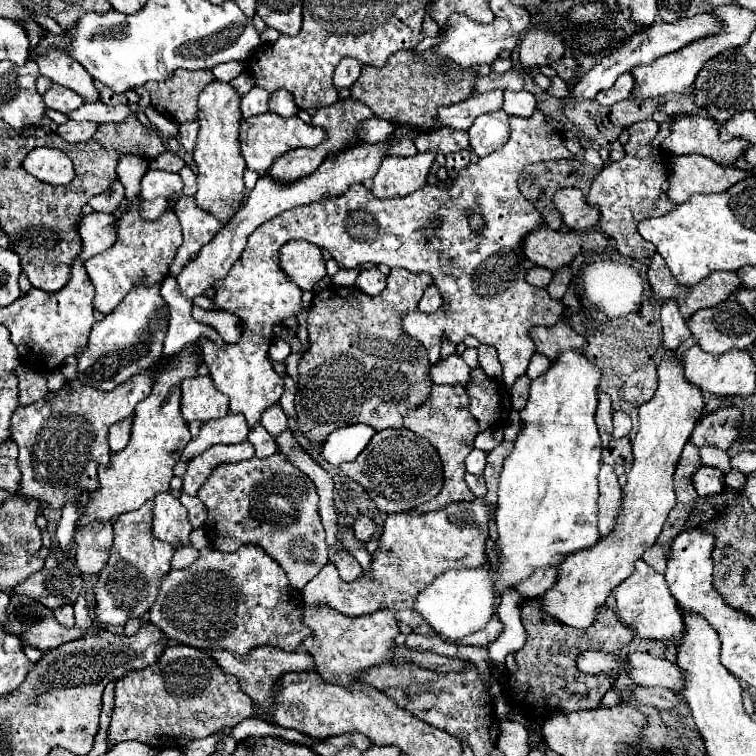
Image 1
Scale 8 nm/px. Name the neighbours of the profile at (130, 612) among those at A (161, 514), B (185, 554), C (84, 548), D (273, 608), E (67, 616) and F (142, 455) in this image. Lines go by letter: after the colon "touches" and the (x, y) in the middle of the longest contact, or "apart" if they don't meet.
A: touches (151, 529)
B: touches (171, 558)
C: touches (110, 549)
D: touches (157, 593)
E: apart
F: touches (131, 510)

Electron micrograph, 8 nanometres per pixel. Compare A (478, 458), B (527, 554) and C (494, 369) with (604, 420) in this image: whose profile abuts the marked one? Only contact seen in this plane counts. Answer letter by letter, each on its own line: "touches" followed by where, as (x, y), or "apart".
A: apart
B: touches (595, 421)
C: apart

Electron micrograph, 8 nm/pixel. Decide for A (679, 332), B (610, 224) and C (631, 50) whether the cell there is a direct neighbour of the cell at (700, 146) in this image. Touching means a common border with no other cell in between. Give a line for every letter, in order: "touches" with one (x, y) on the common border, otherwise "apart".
A: apart
B: touches (666, 152)
C: apart

